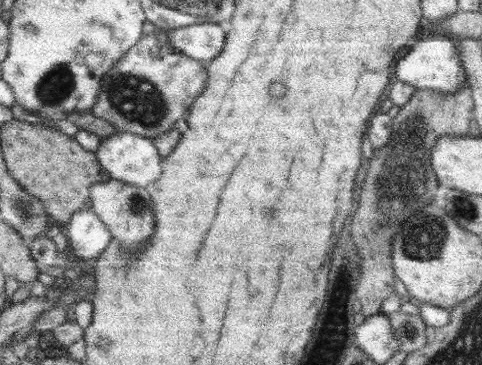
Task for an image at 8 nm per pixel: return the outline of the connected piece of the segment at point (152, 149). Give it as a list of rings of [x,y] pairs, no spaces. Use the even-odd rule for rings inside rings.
[[[112,131],[109,138],[103,140],[101,148],[97,151],[104,168],[112,175],[112,178],[124,181],[130,185],[147,187],[159,181],[164,174],[163,155],[160,153],[154,140],[140,134]]]

